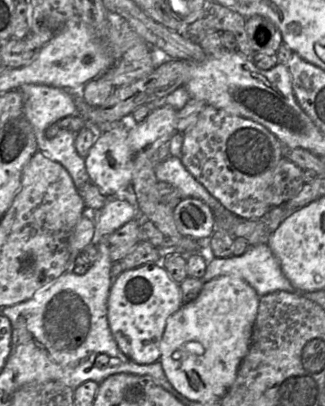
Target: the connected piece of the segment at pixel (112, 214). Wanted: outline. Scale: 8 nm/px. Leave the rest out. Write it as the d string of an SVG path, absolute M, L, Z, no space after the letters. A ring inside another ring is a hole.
M108 198L106 204L94 212L95 234L92 243L96 246L127 222L140 217L137 206L124 200Z

